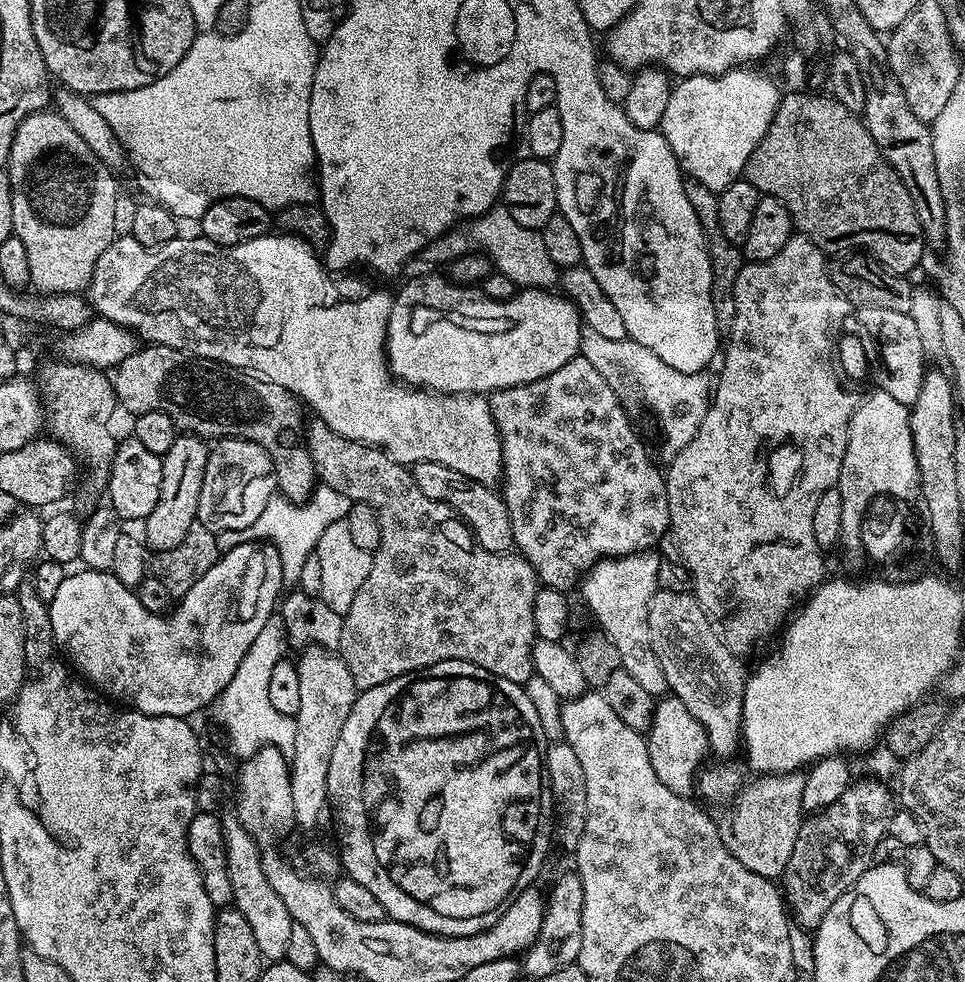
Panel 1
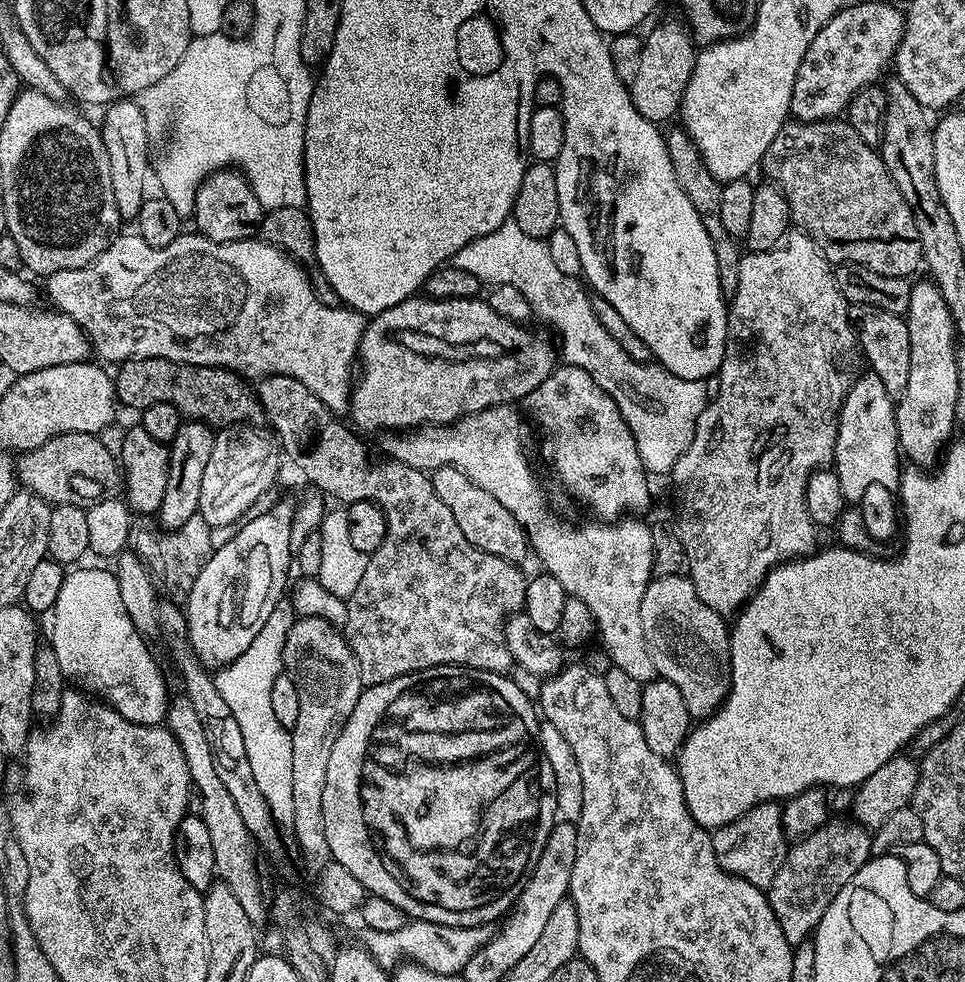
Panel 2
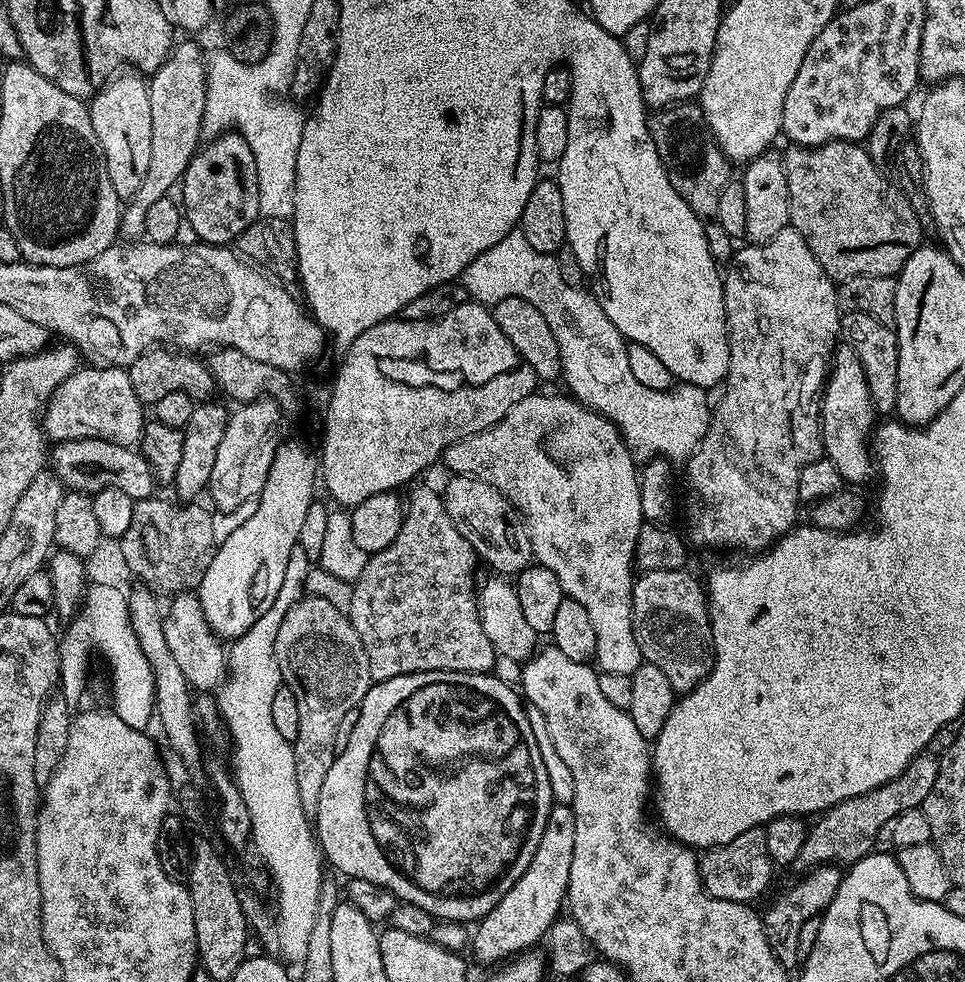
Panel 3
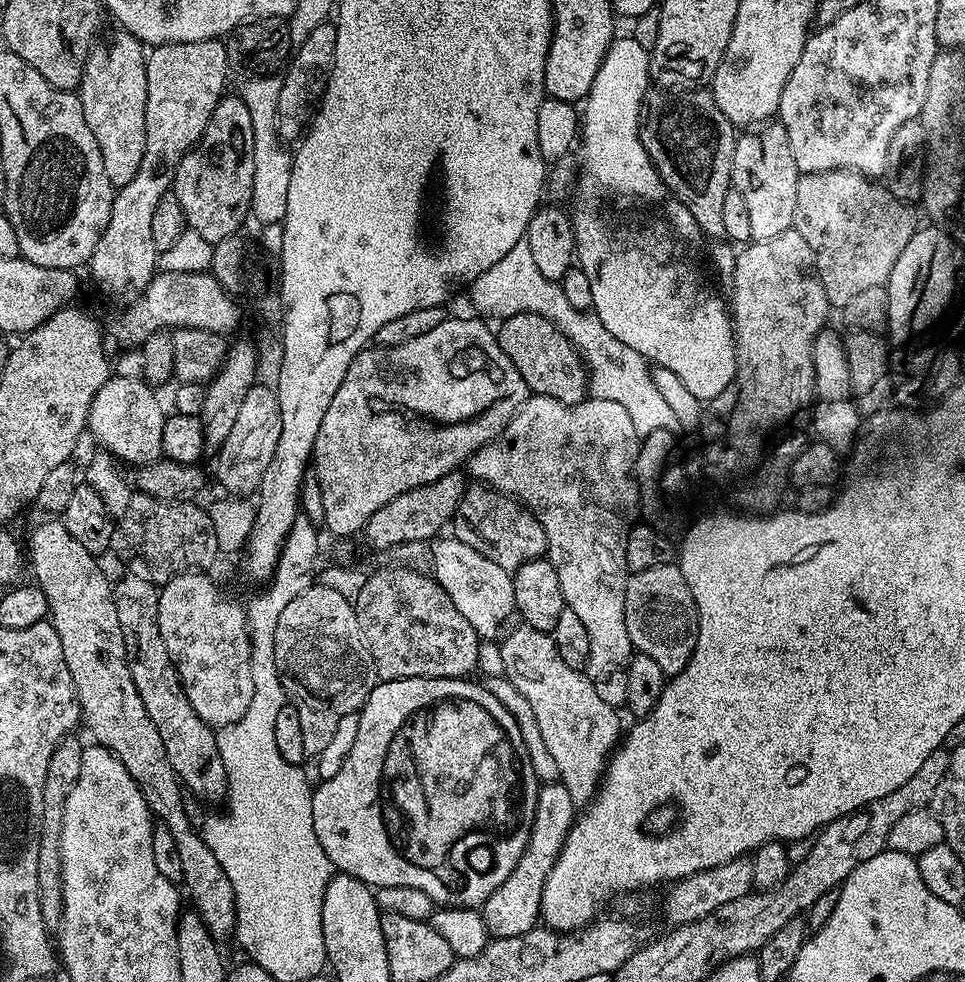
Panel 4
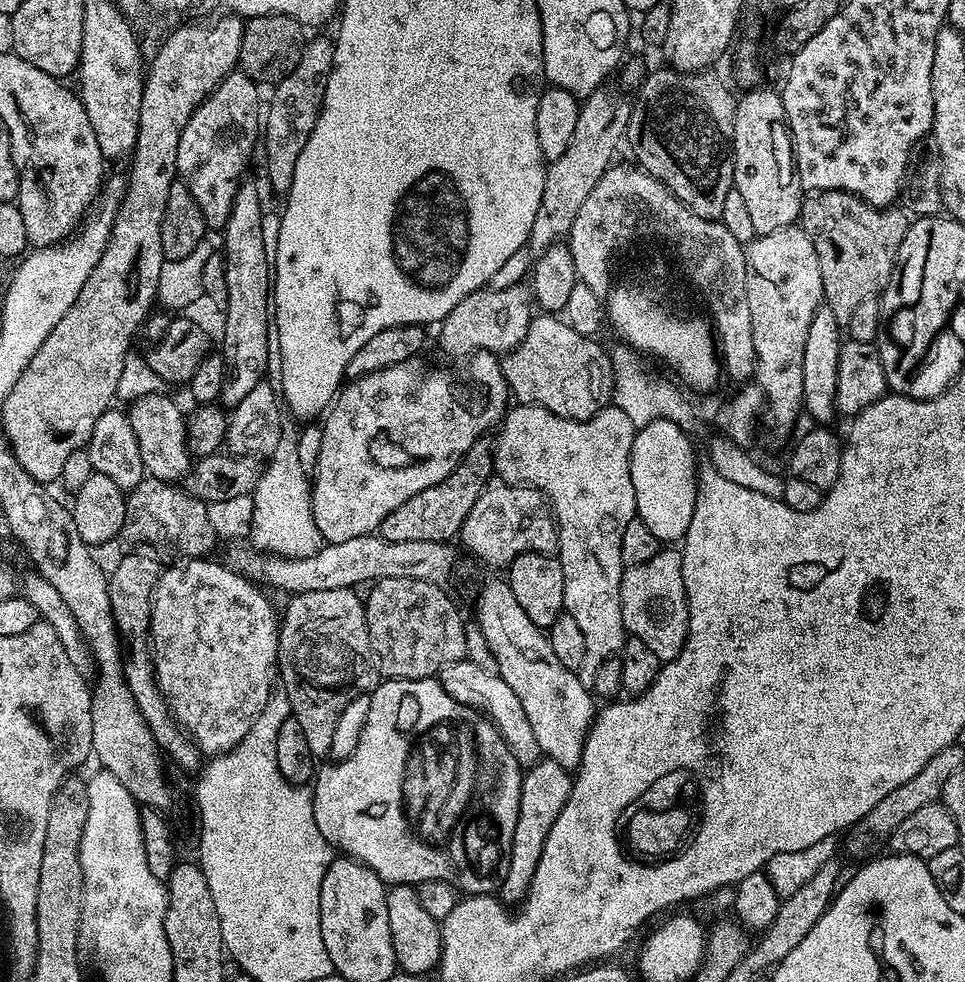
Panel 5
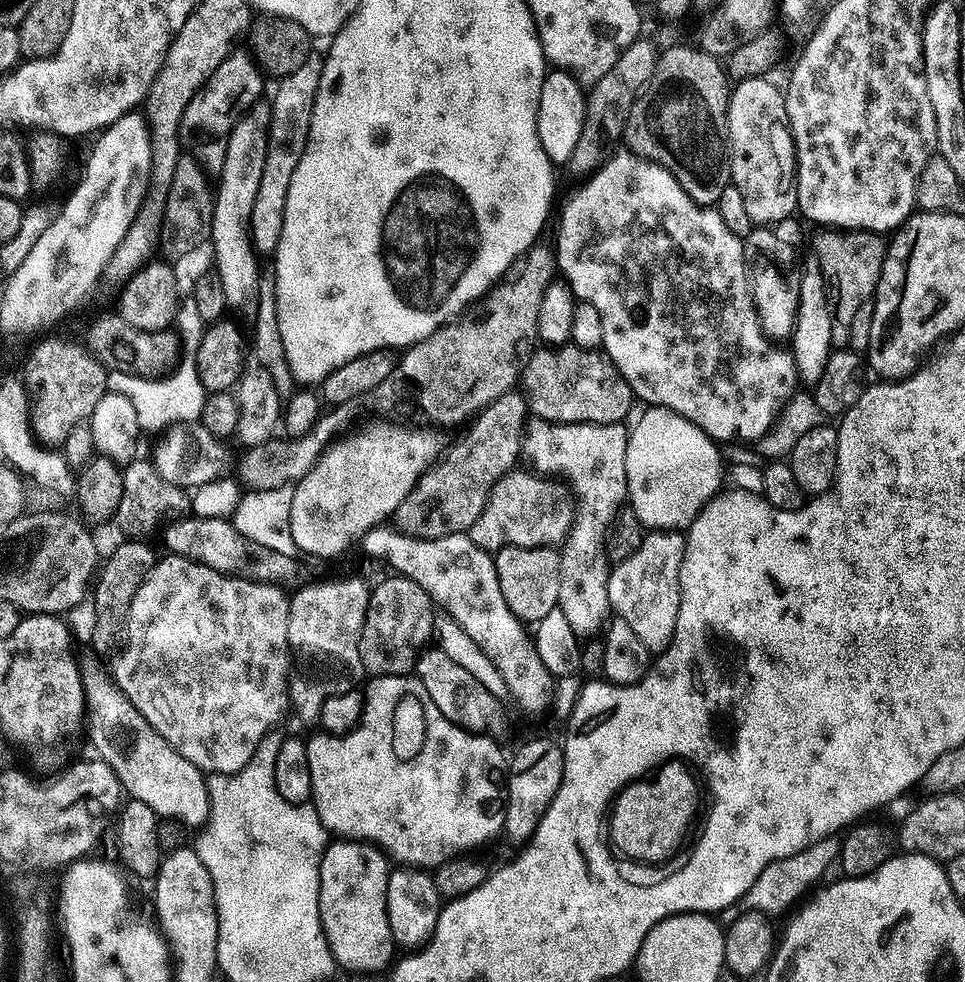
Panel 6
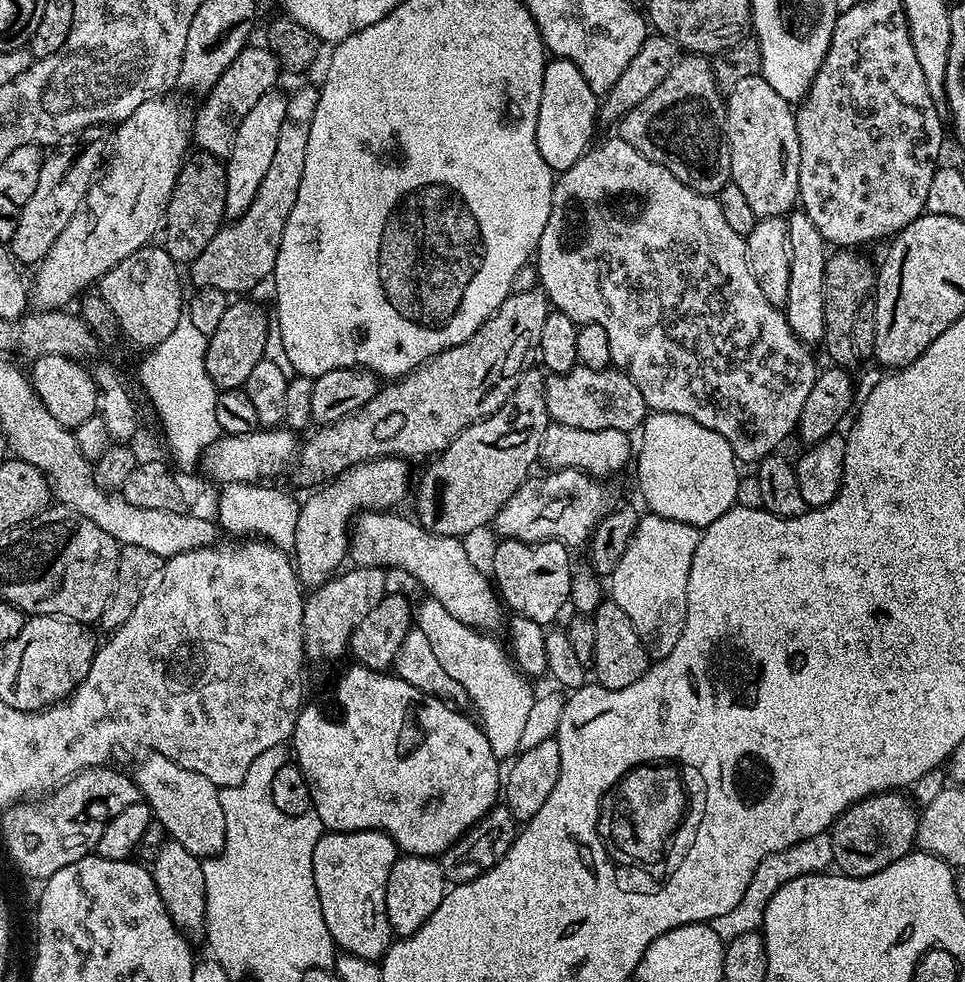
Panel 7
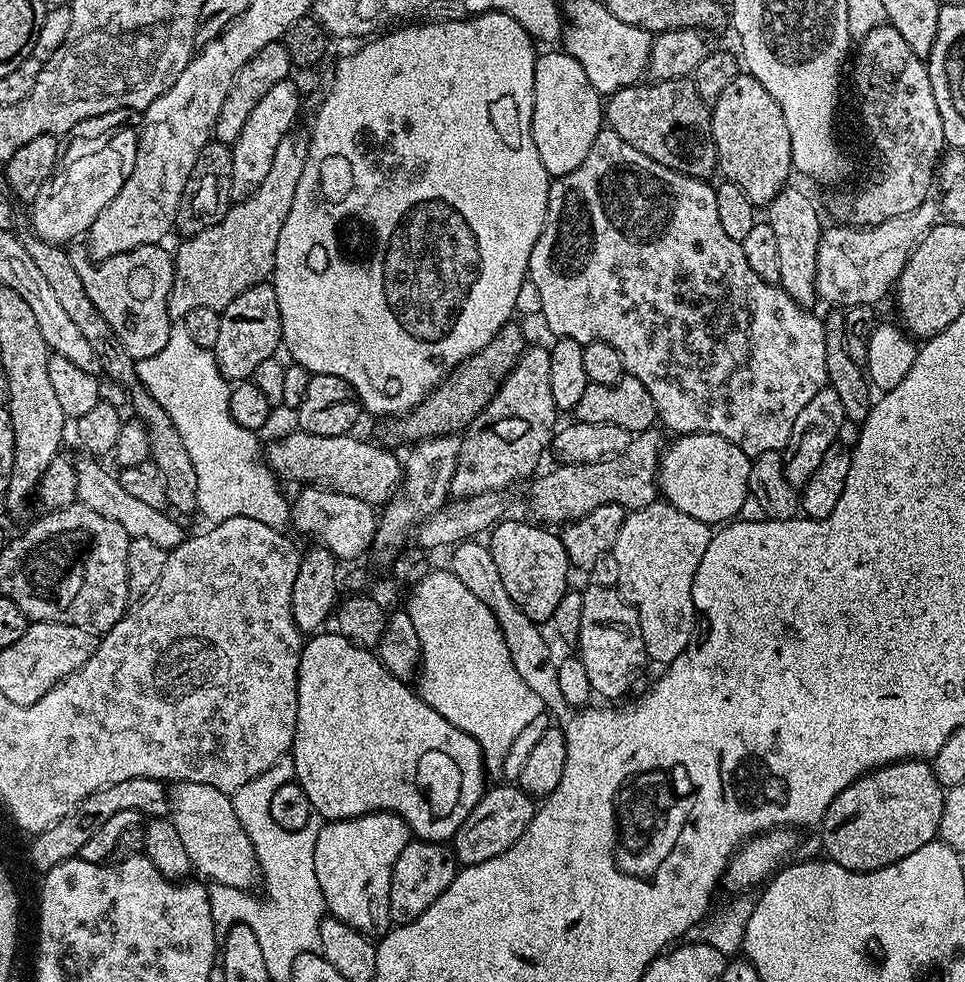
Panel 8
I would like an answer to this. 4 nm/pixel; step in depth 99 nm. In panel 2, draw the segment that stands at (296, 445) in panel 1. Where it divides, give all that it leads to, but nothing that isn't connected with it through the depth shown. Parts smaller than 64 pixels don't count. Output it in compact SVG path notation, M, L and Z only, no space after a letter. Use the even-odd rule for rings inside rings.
M162 358L126 360L117 368L120 369L114 372L116 398L123 407L125 404L128 408L143 410L158 402L166 402L177 408L181 417L203 420L216 430L265 419L255 391L247 388L243 384L245 381L229 369L179 364Z

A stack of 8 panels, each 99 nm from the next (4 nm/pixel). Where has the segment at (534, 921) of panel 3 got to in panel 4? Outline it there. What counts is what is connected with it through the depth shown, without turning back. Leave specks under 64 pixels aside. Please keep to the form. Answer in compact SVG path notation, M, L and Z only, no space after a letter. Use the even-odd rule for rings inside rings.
M559 782L541 783L538 790L538 802L534 806L534 826L530 830L530 838L526 842L526 850L522 850L522 858L518 858L518 866L510 870L510 878L490 894L490 898L482 906L484 925L493 937L521 936L537 927L541 919L540 903L542 890L546 886L546 878L558 862L558 854L562 854L562 846L568 837L578 815L578 806L574 798L570 798L570 790Z

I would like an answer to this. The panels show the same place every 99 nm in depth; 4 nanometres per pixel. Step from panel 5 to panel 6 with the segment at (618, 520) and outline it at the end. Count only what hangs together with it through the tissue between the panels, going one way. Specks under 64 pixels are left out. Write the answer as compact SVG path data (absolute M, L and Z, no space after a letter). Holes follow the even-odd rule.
M532 418L527 421L524 429L523 459L528 459L533 464L529 465L537 473L559 478L574 497L572 529L559 549L558 607L566 614L574 634L580 638L599 637L613 615L608 593L608 533L628 498L627 441L628 428L623 423L558 424Z

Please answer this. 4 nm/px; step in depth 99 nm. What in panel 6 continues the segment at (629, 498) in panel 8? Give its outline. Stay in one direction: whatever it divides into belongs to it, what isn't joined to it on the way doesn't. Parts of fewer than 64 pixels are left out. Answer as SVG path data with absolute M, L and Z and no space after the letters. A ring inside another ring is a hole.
M513 470L505 474L490 490L490 498L486 506L482 506L482 514L478 514L478 522L470 529L472 541L480 548L485 548L489 554L495 554L502 548L522 546L523 548L550 548L563 545L569 530L572 529L574 515L574 497L563 483L535 471L520 472Z

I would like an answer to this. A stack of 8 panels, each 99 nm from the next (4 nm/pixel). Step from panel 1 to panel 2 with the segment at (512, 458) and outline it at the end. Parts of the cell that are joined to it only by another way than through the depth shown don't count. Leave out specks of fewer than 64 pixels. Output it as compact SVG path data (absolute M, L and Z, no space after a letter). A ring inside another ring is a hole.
M566 363L553 368L546 382L524 396L522 412L540 427L544 435L540 452L552 463L557 478L588 504L596 515L593 517L615 522L625 514L644 514L640 512L651 506L650 474L642 466L634 434L630 434L618 406L586 370Z

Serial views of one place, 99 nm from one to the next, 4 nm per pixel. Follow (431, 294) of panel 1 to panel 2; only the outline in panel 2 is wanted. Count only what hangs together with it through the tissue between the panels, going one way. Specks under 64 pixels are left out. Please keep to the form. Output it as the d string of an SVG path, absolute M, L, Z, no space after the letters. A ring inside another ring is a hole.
M417 294L390 306L390 310L382 310L367 321L360 339L358 375L350 397L351 423L361 433L379 428L411 430L426 424L452 424L471 412L523 401L534 386L546 382L558 364L553 341L543 340L528 328L500 317L480 298L433 300Z

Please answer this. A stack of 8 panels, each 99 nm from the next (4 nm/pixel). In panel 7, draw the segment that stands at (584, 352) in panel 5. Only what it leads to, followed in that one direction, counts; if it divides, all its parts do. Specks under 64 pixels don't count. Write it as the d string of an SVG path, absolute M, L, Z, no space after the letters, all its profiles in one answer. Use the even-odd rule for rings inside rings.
M577 364L569 372L549 375L545 379L545 398L549 419L553 423L584 430L616 429L631 433L639 429L650 409L638 386L620 369L609 366L592 370Z

